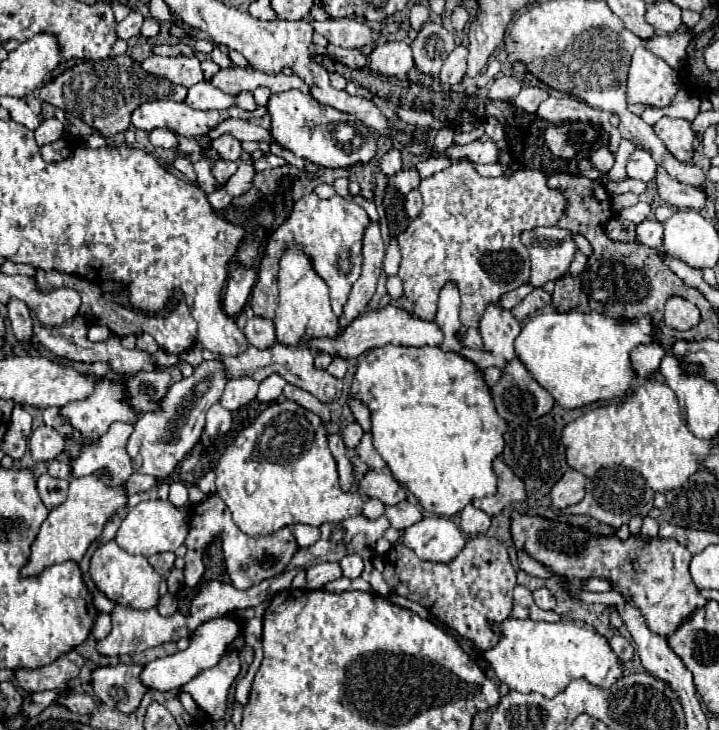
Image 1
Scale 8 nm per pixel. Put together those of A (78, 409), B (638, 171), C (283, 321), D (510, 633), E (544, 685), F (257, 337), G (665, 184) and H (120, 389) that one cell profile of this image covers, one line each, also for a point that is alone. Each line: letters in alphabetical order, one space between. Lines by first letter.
A H
B
C
D E
F
G

